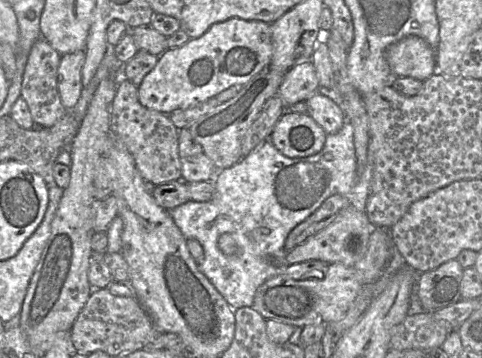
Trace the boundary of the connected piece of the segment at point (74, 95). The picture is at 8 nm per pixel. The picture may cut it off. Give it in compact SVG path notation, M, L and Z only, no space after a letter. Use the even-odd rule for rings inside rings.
M85 50L61 55L57 84L61 102L67 110L71 110L80 98L84 63Z

